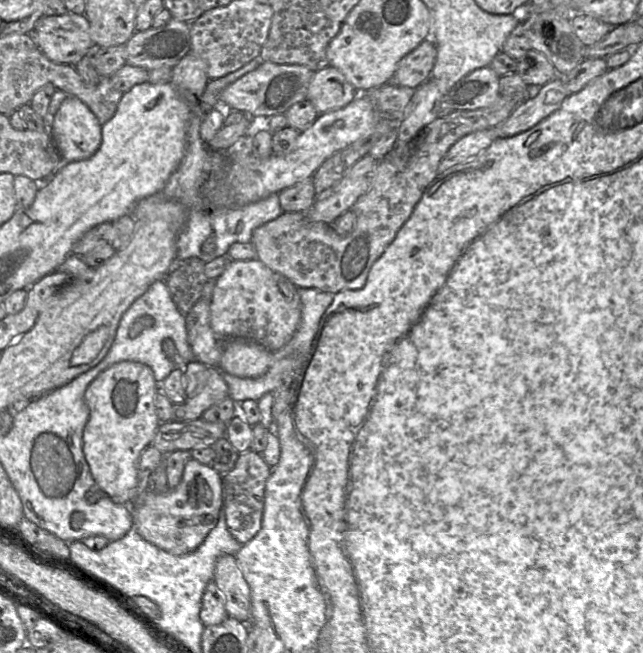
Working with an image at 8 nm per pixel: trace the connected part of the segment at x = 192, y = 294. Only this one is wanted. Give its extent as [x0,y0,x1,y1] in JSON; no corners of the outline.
[165,257,208,316]

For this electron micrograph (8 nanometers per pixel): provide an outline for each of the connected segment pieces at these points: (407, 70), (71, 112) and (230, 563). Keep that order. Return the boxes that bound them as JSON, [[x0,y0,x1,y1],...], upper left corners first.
[[390,37,436,89],[50,95,101,162],[213,554,251,623]]

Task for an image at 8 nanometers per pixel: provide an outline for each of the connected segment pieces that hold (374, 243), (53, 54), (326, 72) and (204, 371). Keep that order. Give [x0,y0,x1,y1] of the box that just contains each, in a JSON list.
[[251,94,525,294],[33,12,96,67],[307,66,358,115],[171,361,229,421]]

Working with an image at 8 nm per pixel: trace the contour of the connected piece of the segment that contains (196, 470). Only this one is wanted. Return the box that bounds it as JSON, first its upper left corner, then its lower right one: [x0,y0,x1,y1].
[132,457,222,556]

